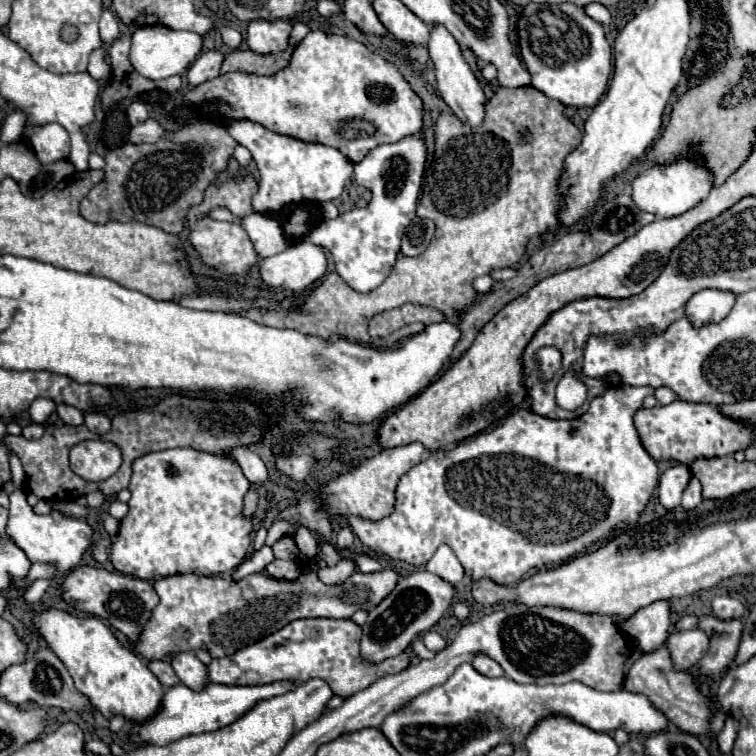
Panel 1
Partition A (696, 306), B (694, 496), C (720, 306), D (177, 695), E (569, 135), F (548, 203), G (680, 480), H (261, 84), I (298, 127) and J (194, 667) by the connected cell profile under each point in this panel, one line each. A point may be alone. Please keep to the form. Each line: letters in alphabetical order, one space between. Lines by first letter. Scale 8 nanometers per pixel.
A C
B
D
E F
G
H I
J

